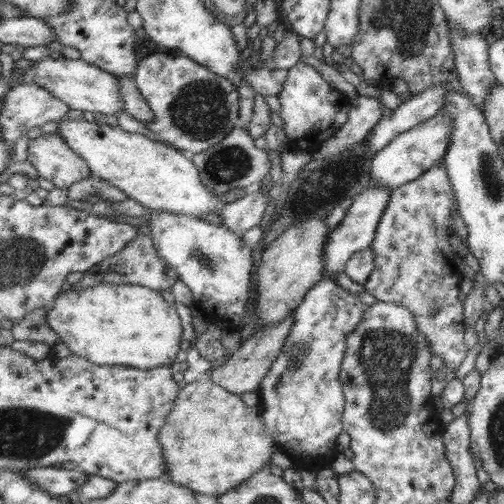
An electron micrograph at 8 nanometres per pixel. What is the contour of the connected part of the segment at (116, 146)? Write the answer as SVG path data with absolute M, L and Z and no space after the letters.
M83 120L59 121L59 134L66 142L77 151L83 159L87 160L91 167L93 177L105 179L115 186L121 188L133 199L141 202L150 210L163 210L163 212L173 212L173 214L184 214L185 216L197 217L199 214L218 214L215 206L219 206L217 200L219 196L213 193L213 189L207 189L201 183L200 173L197 167L192 163L186 152L181 152L173 145L167 145L158 140L148 138L143 134L127 132L120 126L110 126L101 120L88 122Z

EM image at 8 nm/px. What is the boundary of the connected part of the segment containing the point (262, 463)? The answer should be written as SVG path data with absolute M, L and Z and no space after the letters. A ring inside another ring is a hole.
M205 376L185 383L180 390L173 412L159 432L159 441L169 463L167 480L215 497L232 491L261 468L268 468L269 458L277 450L273 438L265 433L261 406L246 406L240 395L221 388Z

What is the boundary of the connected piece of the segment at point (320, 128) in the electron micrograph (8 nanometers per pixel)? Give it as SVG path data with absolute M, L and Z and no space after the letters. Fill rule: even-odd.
M301 62L286 71L286 80L277 94L279 117L283 121L281 130L286 135L289 149L310 152L318 148L329 136L338 132L345 123L350 99L341 91L332 88L311 66Z

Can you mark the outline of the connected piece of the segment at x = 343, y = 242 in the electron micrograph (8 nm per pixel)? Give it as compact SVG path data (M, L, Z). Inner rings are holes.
M379 185L368 186L347 207L341 222L333 229L329 229L327 242L325 242L325 248L323 248L323 272L325 278L326 276L337 277L337 274L344 271L345 263L353 253L371 244L375 228L377 228L377 222L379 222L379 216L383 214L391 194L392 190L387 187L379 187Z

